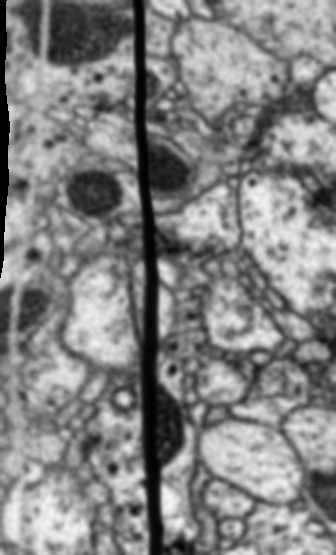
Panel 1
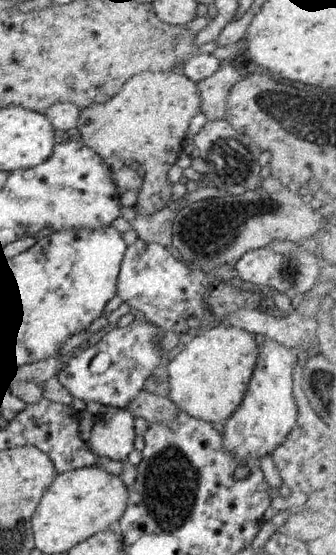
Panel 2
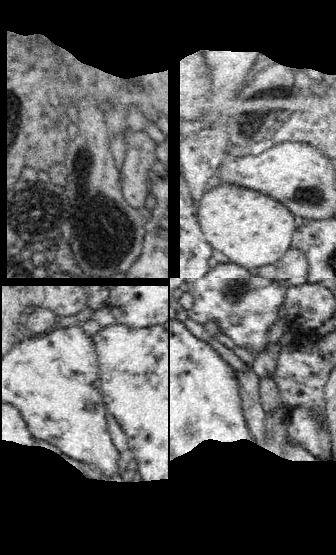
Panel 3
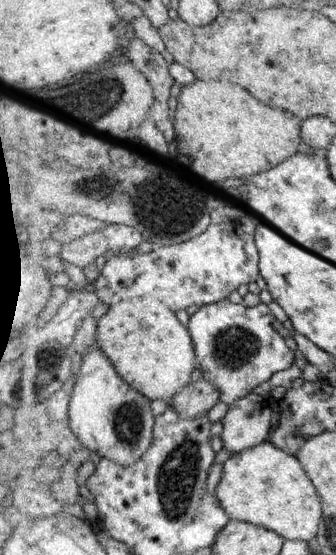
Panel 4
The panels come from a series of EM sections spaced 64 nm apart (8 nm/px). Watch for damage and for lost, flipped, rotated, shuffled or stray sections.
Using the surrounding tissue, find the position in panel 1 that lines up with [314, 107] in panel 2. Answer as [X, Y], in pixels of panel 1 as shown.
[88, 23]

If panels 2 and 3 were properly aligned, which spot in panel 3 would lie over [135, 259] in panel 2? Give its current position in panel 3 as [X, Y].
[128, 309]

